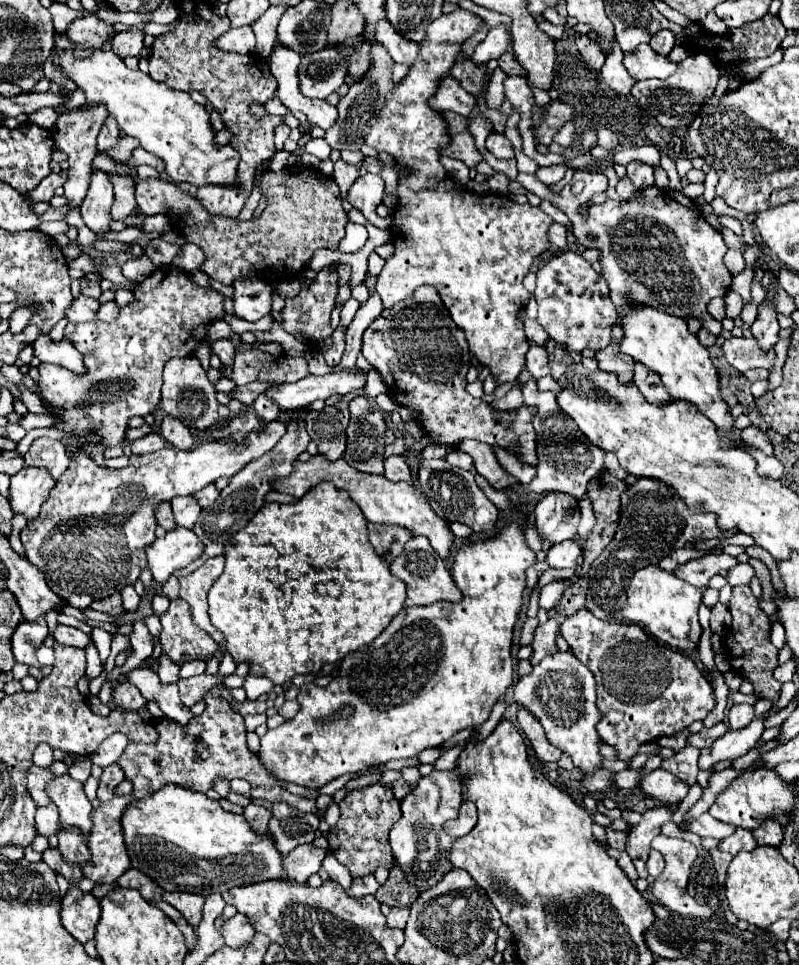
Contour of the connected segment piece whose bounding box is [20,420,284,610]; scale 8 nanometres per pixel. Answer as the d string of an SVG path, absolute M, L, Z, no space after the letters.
M274 420L266 424L266 428L256 434L250 432L246 438L246 444L236 444L230 438L228 440L212 440L196 446L190 452L176 450L174 446L166 446L154 454L142 454L130 456L130 462L126 468L106 468L96 464L88 454L80 450L70 450L70 466L68 470L56 480L56 488L50 492L48 500L42 504L42 510L38 518L32 518L28 526L20 532L22 544L26 548L26 560L34 564L38 570L42 570L46 584L70 606L84 610L94 600L112 596L122 592L126 586L134 586L140 572L146 568L146 554L144 548L156 540L156 508L172 500L174 496L192 496L204 486L216 482L218 478L230 478L238 470L242 470L248 462L254 458L260 458L266 454L280 438L284 436L284 424Z

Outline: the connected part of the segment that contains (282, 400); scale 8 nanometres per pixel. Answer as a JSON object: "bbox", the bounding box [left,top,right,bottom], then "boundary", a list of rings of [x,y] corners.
{"bbox":[266,370,366,410],"boundary":[[[366,370],[356,372],[340,372],[340,374],[324,374],[324,376],[306,376],[294,384],[280,384],[266,392],[282,410],[294,410],[312,404],[314,400],[330,398],[330,396],[346,396],[352,390],[360,390],[366,386]]]}

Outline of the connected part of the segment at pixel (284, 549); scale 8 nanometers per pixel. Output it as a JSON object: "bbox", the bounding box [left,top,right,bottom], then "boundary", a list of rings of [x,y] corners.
{"bbox":[208,482,406,684],"boundary":[[[322,482],[318,486],[314,486],[304,498],[300,498],[296,504],[278,504],[278,502],[270,502],[264,504],[258,514],[240,530],[236,532],[228,542],[226,542],[226,568],[222,572],[222,576],[214,582],[214,586],[208,592],[208,604],[210,604],[210,618],[212,624],[224,634],[226,640],[226,648],[232,654],[234,662],[246,662],[250,666],[250,674],[254,676],[266,676],[270,678],[274,684],[284,684],[288,680],[292,680],[298,674],[316,674],[322,670],[324,664],[332,664],[342,660],[346,654],[368,646],[388,624],[390,620],[404,608],[404,600],[406,600],[406,586],[402,580],[394,578],[390,574],[390,564],[378,556],[370,544],[368,538],[368,528],[366,528],[366,518],[362,514],[362,510],[358,510],[358,504],[350,500],[350,496],[342,490],[338,490],[334,484],[330,482]]]}

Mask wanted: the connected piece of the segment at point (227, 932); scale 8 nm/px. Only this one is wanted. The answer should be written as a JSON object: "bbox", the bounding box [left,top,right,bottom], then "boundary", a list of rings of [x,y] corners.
{"bbox":[220,914,254,946],"boundary":[[[236,914],[234,918],[226,920],[220,928],[220,934],[226,942],[226,946],[242,946],[244,942],[250,942],[250,938],[254,936],[254,928],[250,926],[248,918],[244,914]]]}

